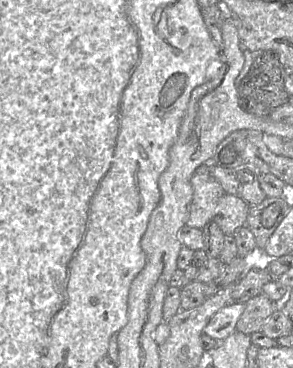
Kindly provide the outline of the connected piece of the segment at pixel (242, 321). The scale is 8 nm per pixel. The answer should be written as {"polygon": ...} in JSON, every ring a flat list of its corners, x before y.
{"polygon":[[264,294,251,298,245,303,245,309,237,322,236,331,247,335,260,332,263,324,276,307,277,304]]}

